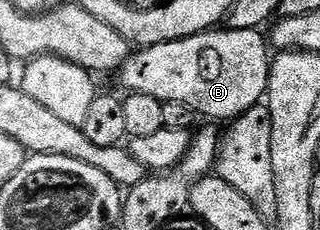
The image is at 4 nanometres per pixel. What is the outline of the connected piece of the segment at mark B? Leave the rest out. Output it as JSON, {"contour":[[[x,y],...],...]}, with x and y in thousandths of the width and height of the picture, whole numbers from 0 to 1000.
{"contour":[[[678,117],[653,126],[647,143],[622,143],[603,161],[581,170],[556,170],[531,187],[506,187],[503,196],[466,196],[441,209],[434,222],[416,226],[391,265],[388,287],[369,309],[369,339],[391,370],[400,404],[441,404],[444,413],[481,413],[481,430],[497,439],[541,439],[544,448],[581,448],[581,465],[594,465],[628,513],[666,509],[675,526],[722,530],[728,517],[753,509],[769,483],[781,483],[797,457],[816,452],[828,435],[838,396],[838,313],[850,304],[850,265],[844,230],[838,248],[838,213],[844,217],[844,178],[834,157],[822,161],[813,126],[719,126],[709,117]]]}

